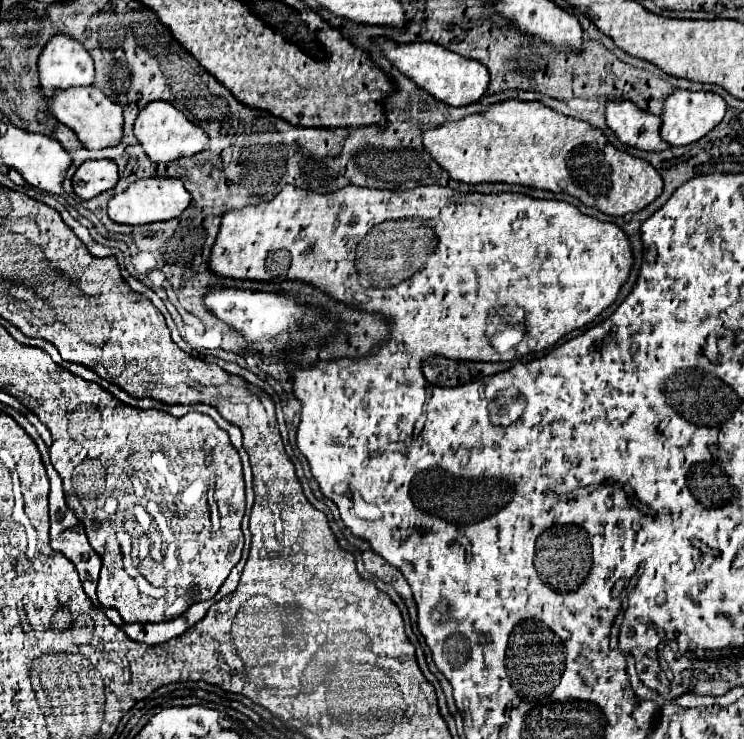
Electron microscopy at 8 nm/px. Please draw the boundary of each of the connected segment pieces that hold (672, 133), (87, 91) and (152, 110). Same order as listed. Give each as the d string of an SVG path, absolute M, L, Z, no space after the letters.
M674 89L668 97L664 97L662 109L662 127L660 135L668 145L690 145L712 131L726 113L726 101L718 93L710 91L688 91L688 89Z
M94 85L72 87L66 91L58 91L58 95L52 95L52 97L42 95L42 99L46 101L50 115L56 117L60 123L68 125L78 135L80 143L88 149L104 149L104 147L110 147L122 139L122 123L124 123L122 107L118 103L110 101Z
M150 101L146 107L142 107L134 123L134 135L146 155L156 163L168 163L178 157L194 155L198 151L204 151L208 143L208 135L204 133L204 129L194 125L182 111L178 111L168 101Z

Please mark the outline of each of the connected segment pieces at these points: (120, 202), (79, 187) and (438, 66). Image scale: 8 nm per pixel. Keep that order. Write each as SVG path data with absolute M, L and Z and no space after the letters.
M146 177L134 181L124 193L114 195L108 203L108 215L116 223L128 223L128 225L142 225L142 223L154 223L154 221L166 221L178 217L188 205L192 197L184 189L182 181L176 177Z
M96 159L86 161L82 167L76 169L72 177L74 193L80 199L92 199L108 189L112 189L118 181L118 167L110 159Z
M374 37L372 43L382 51L382 55L406 77L410 77L420 89L428 91L432 97L436 97L442 103L448 105L468 105L478 101L484 91L488 89L488 69L474 59L466 59L462 55L456 55L440 45L434 43L408 43L398 45L392 39L386 37Z

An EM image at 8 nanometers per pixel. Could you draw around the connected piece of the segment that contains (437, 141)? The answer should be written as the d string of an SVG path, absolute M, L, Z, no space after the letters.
M506 99L506 101L498 101L498 103L492 103L488 105L486 111L482 113L474 113L474 115L468 115L464 117L462 121L452 121L452 123L444 123L444 125L438 125L438 127L424 127L424 123L420 125L420 131L422 131L422 145L424 145L424 151L428 151L436 163L448 171L448 175L456 181L464 181L464 183L520 183L520 185L528 185L528 187L536 187L536 189L548 189L548 191L554 191L554 193L568 193L572 197L578 197L584 205L588 207L596 207L600 209L602 213L608 213L608 215L614 215L614 217L620 217L620 215L626 215L626 213L636 213L640 209L644 209L646 205L650 205L660 193L662 193L662 177L658 175L658 171L644 159L640 157L634 157L626 151L618 151L606 137L600 129L592 127L590 123L586 121L580 121L580 119L574 119L574 117L566 117L554 109L550 109L548 105L544 105L542 101L520 101L520 99Z

